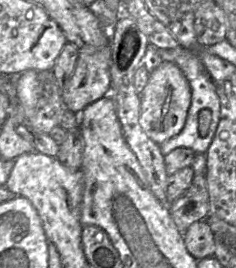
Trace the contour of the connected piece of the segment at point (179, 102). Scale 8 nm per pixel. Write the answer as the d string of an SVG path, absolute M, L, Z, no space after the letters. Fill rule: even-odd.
M162 61L161 65L150 73L147 85L139 97L140 125L152 141L160 145L181 132L191 105L191 88L177 65Z

